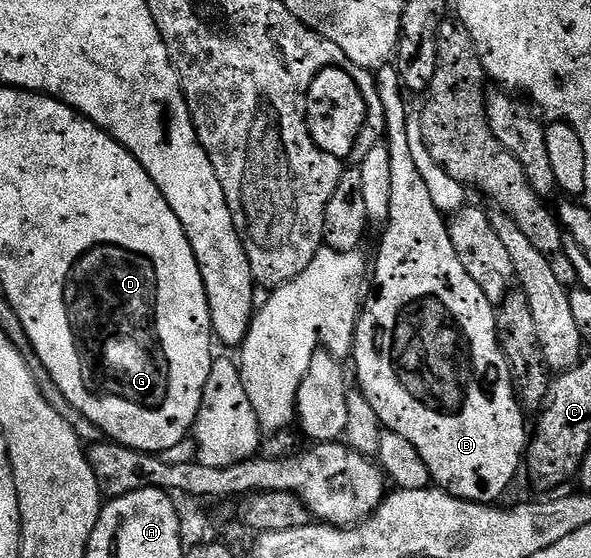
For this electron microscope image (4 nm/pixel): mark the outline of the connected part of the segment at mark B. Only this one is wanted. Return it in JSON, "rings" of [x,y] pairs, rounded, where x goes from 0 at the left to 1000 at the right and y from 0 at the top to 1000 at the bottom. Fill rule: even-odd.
{"rings":[[[657,113],[640,125],[638,151],[641,154],[640,194],[648,195],[648,217],[655,222],[655,247],[651,258],[658,271],[660,299],[665,306],[665,330],[658,349],[658,392],[646,412],[648,427],[641,432],[641,455],[631,461],[631,511],[635,504],[635,527],[619,534],[607,563],[607,581],[601,584],[601,615],[597,620],[597,649],[601,647],[601,676],[607,681],[606,703],[624,715],[624,729],[638,737],[638,751],[643,763],[657,776],[679,780],[679,787],[692,787],[699,801],[719,823],[719,837],[726,837],[729,860],[741,875],[768,891],[778,891],[783,898],[804,898],[809,905],[843,900],[843,891],[865,869],[871,846],[880,846],[888,826],[888,814],[895,796],[895,754],[888,746],[888,735],[871,708],[871,681],[865,676],[865,659],[854,643],[854,636],[844,620],[841,600],[841,579],[838,565],[839,548],[827,536],[821,536],[821,522],[800,507],[794,486],[773,464],[773,450],[763,434],[763,423],[756,412],[758,398],[751,384],[733,364],[733,349],[726,349],[726,335],[719,321],[712,321],[712,306],[706,306],[706,292],[699,292],[699,263],[695,262],[695,235],[692,229],[692,201],[689,203],[689,181],[682,145],[675,140],[675,125],[667,115]]]}

